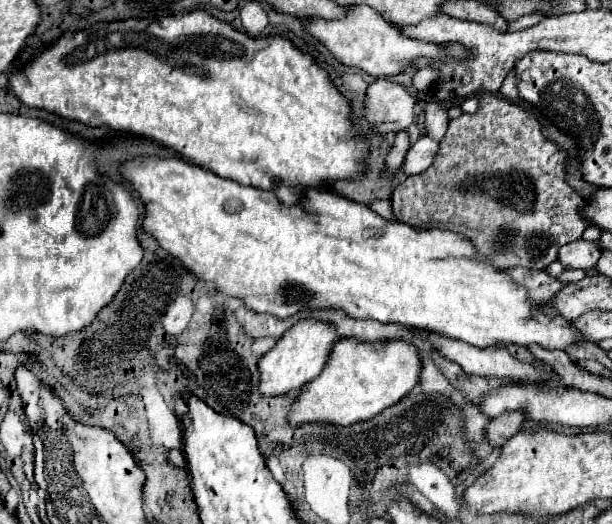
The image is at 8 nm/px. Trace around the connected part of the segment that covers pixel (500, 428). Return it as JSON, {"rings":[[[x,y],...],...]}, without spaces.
{"rings":[[[513,411],[513,413],[505,413],[497,419],[491,419],[489,427],[487,427],[487,439],[493,445],[503,445],[509,437],[517,435],[521,431],[521,425],[525,421],[525,413],[523,411]]]}

